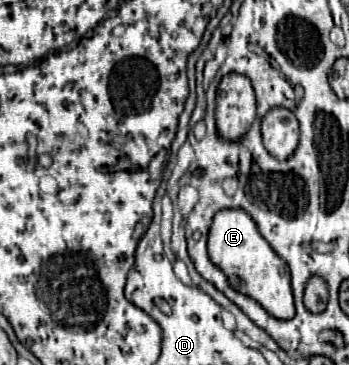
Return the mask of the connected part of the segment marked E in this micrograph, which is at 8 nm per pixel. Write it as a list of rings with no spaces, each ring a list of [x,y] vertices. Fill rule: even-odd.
[[[220,209],[214,215],[208,233],[208,255],[218,265],[230,285],[258,301],[272,317],[290,319],[294,317],[294,295],[290,269],[282,257],[270,247],[270,243],[260,235],[256,221],[244,209]]]

